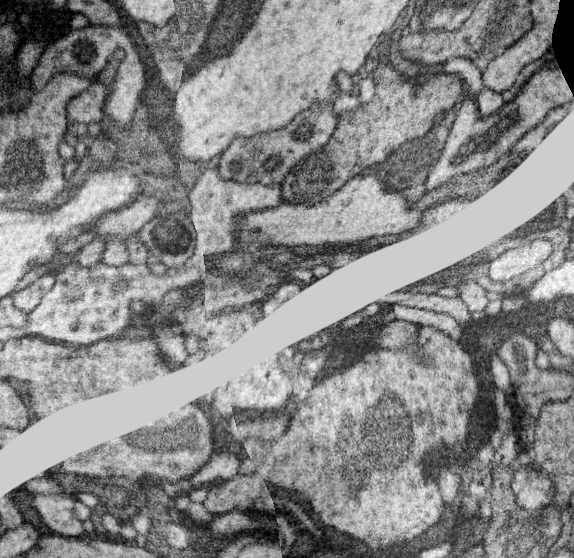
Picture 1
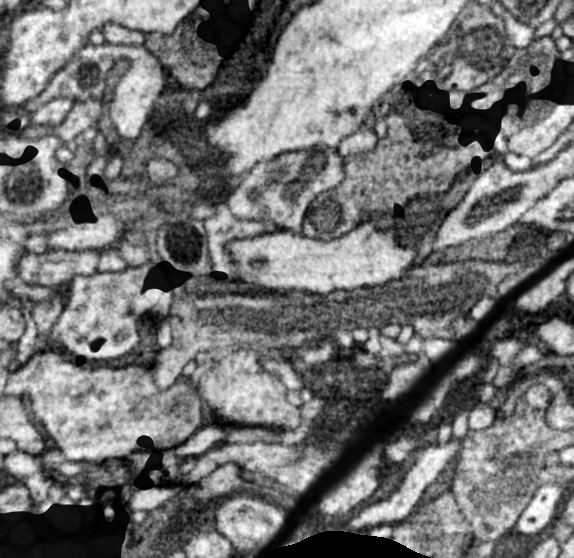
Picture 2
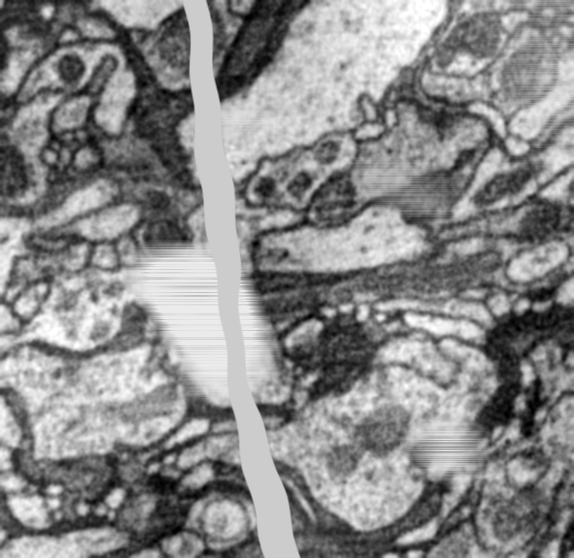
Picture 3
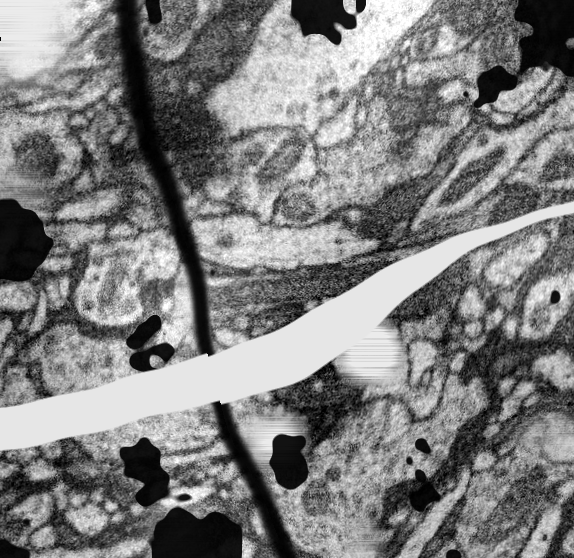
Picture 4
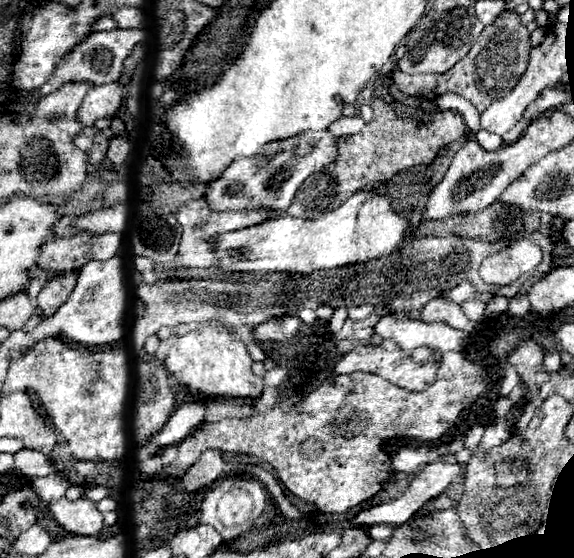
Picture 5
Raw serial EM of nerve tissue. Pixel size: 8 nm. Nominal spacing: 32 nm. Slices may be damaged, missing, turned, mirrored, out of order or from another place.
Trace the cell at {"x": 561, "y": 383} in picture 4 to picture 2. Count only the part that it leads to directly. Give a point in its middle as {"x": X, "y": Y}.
{"x": 566, "y": 340}

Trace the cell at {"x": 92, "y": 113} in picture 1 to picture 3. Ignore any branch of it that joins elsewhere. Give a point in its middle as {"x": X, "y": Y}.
{"x": 75, "y": 115}

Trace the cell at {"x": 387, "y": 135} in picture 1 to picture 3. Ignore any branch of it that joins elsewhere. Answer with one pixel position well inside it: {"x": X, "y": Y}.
{"x": 416, "y": 149}

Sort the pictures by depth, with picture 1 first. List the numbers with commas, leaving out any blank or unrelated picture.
1, 3, 5, 2, 4

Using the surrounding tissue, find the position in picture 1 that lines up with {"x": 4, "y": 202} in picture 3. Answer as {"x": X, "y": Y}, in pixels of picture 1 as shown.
{"x": 22, "y": 201}

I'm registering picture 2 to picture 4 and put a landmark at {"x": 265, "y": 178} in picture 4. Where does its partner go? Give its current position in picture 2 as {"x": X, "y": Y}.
{"x": 290, "y": 193}

